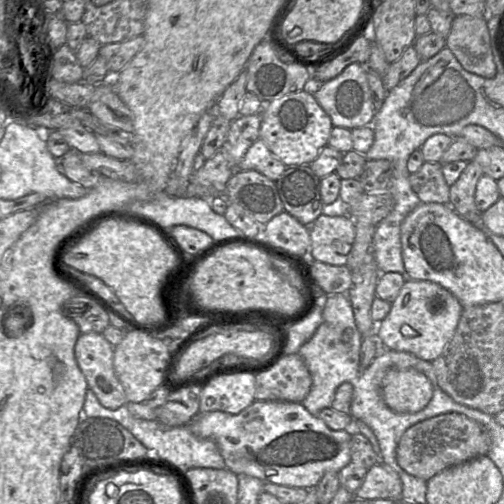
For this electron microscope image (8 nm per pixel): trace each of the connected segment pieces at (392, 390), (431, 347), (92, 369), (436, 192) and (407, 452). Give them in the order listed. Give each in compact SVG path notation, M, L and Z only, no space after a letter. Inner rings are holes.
M413 368L390 369L381 382L385 404L396 413L416 413L424 409L433 396L430 380Z
M407 278L388 315L376 325L376 336L381 347L408 352L432 362L438 358L459 322L463 307L447 289L428 280Z
M81 333L75 345L76 361L88 387L111 410L128 403L115 372L114 348L100 333Z
M424 162L420 169L409 175L409 183L422 203L449 204L450 186L446 183L440 162Z
M450 412L409 427L397 445L396 460L408 474L428 481L444 469L487 455L489 448L490 435L483 425L464 414Z

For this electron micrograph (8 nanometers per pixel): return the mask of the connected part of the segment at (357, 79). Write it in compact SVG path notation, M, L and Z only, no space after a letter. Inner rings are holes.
M360 63L348 65L338 76L323 83L314 94L316 101L331 118L334 127L350 130L372 126L376 112L371 101L366 77L366 66Z

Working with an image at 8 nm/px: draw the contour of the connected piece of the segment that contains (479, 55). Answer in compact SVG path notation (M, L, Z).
M453 16L450 32L445 39L446 47L466 71L484 78L496 75L486 17Z

